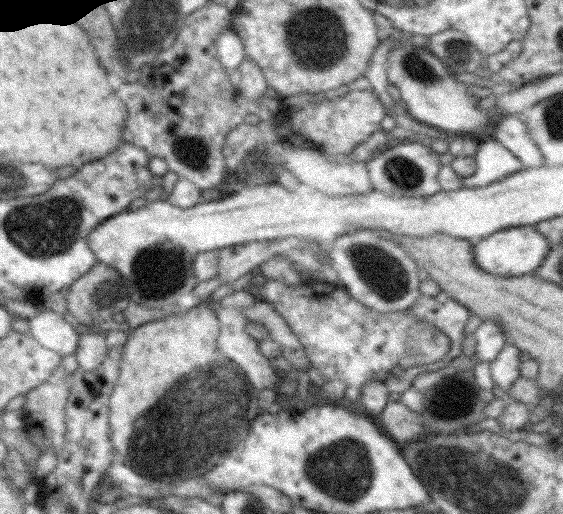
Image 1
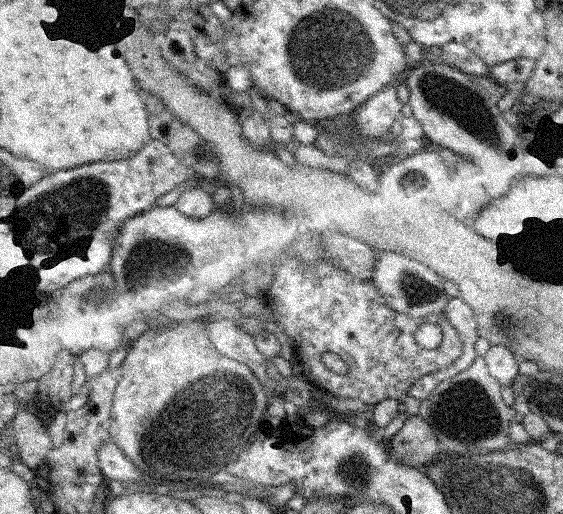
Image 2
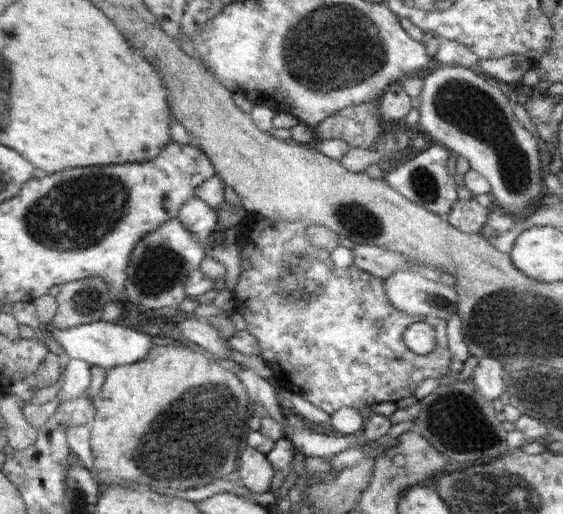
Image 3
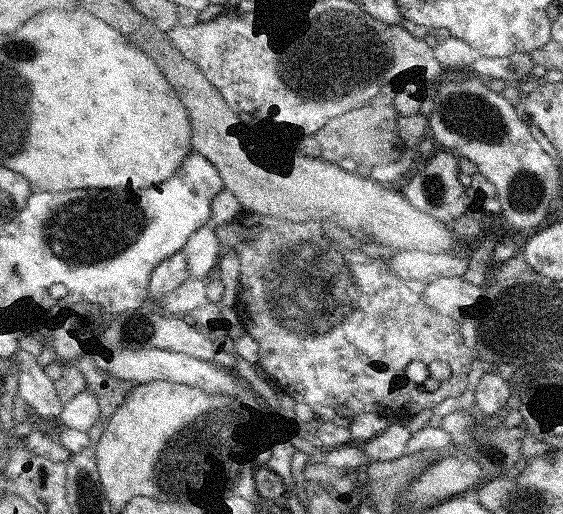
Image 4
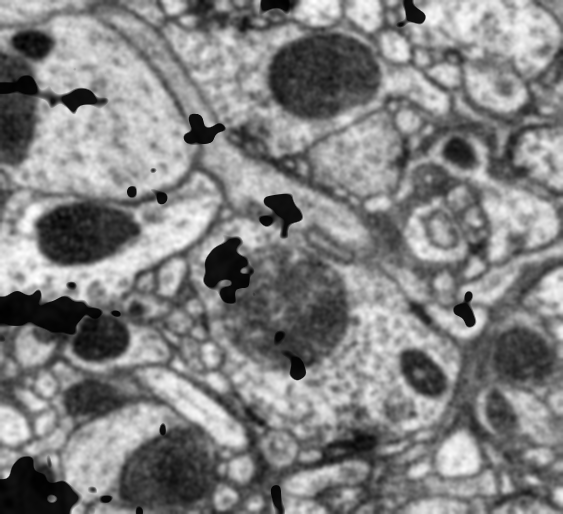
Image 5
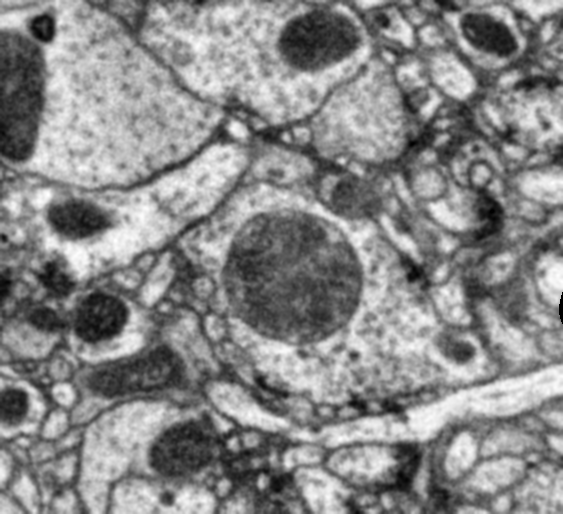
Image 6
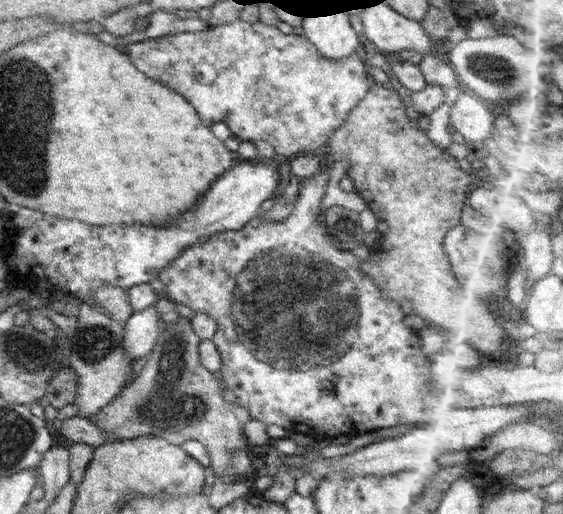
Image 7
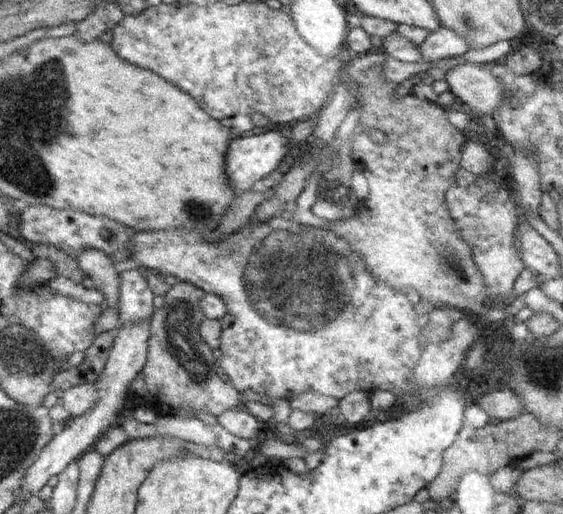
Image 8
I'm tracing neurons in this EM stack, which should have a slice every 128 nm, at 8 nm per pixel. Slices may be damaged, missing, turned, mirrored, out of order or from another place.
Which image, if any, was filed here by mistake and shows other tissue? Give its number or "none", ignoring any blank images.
none

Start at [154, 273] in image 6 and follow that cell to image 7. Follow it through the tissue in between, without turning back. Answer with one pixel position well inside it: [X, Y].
[141, 331]

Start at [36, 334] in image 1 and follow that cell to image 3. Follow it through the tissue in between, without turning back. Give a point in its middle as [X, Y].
[102, 344]

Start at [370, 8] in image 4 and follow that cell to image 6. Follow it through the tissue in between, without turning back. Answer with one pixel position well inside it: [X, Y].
[388, 22]

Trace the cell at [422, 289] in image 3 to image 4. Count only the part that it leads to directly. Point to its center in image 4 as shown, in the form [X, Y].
[455, 298]

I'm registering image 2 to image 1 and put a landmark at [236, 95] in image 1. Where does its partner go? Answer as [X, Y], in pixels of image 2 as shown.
[248, 99]

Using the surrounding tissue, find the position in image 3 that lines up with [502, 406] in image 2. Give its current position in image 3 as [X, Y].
[495, 409]

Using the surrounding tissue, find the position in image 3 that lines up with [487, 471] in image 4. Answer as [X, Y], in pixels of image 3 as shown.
[470, 468]

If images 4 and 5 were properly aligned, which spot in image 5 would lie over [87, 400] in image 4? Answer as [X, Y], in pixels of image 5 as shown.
[58, 401]

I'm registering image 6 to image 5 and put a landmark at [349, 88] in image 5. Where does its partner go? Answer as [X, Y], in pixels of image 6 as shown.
[346, 55]

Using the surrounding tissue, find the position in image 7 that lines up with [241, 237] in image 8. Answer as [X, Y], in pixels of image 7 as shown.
[241, 259]

